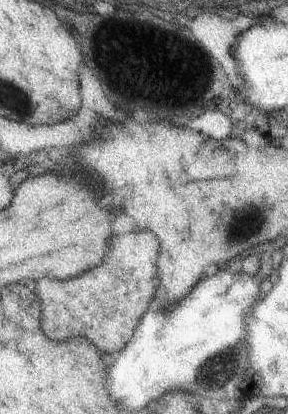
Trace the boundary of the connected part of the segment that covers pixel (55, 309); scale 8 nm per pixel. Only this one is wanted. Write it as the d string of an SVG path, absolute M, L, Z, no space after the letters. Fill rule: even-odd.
M152 232L110 236L108 252L100 266L70 280L36 280L34 293L40 300L42 332L54 342L72 337L88 339L100 354L120 352L156 288L156 254L158 240L156 236L152 238Z

